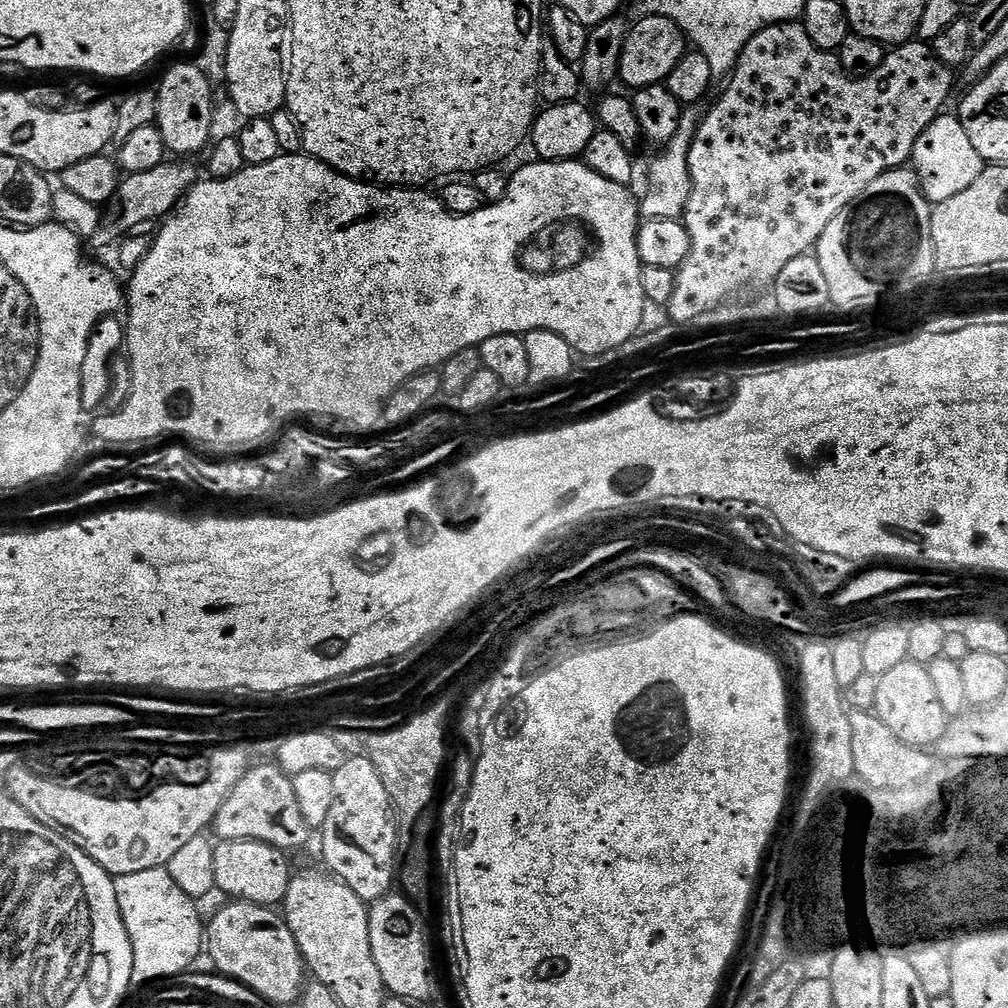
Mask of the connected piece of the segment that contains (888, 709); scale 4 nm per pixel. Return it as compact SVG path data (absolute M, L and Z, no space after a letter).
M905 662L886 674L879 676L878 696L875 715L911 748L931 749L943 738L950 721L950 713L938 699L938 690L930 678L927 667L922 664Z

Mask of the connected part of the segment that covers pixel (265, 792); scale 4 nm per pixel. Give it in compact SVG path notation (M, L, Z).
M269 764L249 767L234 790L230 790L226 802L222 802L210 825L211 831L216 831L220 840L257 840L281 850L304 848L308 844L310 829L306 818L302 818L302 810L298 810L292 777Z

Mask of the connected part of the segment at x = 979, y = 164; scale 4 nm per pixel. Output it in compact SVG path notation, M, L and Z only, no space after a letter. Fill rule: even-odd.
M941 114L936 117L926 130L914 142L910 167L916 173L920 189L929 204L935 206L942 202L954 198L957 194L962 194L962 190L967 190L978 182L978 174L982 174L986 167L986 162L974 150L970 138L966 134L966 126L962 126L959 115Z

